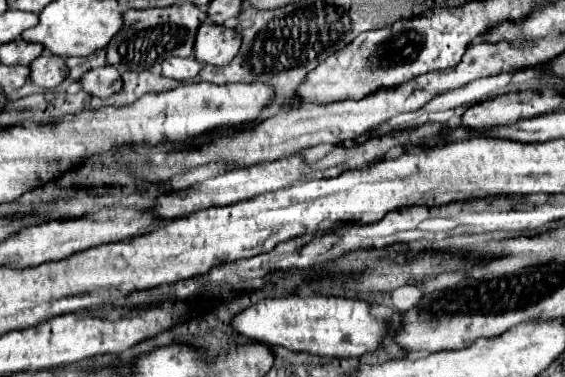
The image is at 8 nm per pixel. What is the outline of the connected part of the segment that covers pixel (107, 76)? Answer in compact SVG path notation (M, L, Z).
M112 65L98 67L98 69L84 73L82 83L84 83L86 93L90 93L94 97L102 97L102 99L110 97L122 89L122 77L118 77L116 67L112 67Z

